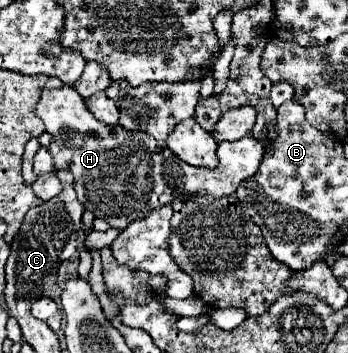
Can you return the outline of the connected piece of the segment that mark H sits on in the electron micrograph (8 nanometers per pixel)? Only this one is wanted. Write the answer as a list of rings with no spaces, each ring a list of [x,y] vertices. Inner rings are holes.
[[[61,79],[47,81],[35,113],[43,119],[45,131],[53,137],[49,153],[53,155],[55,171],[71,171],[79,203],[119,231],[137,219],[145,219],[151,211],[171,205],[175,199],[233,195],[237,185],[257,171],[265,149],[263,143],[253,137],[223,141],[217,147],[219,165],[215,169],[187,165],[173,155],[165,143],[151,139],[147,133],[127,131],[125,127],[105,125],[95,119],[85,107],[83,97]]]

